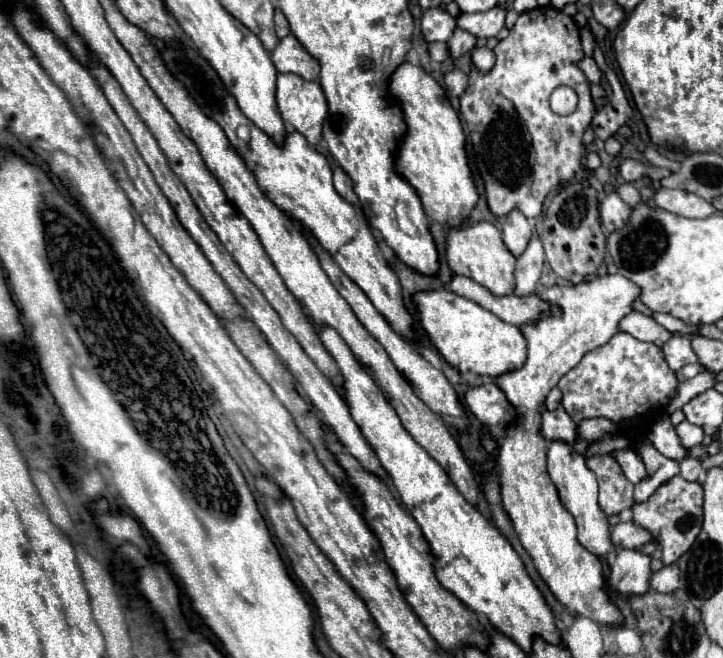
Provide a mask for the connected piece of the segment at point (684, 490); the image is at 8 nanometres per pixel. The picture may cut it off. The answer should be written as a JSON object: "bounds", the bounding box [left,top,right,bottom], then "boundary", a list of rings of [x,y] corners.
{"bounds":[632,475,702,573],"boundary":[[[680,475],[672,477],[664,485],[656,489],[656,493],[644,503],[634,503],[632,507],[632,521],[640,525],[642,529],[650,531],[652,539],[658,543],[656,551],[650,555],[652,557],[652,573],[676,563],[696,541],[700,529],[702,529],[702,485],[700,483],[690,483],[682,479]]]}

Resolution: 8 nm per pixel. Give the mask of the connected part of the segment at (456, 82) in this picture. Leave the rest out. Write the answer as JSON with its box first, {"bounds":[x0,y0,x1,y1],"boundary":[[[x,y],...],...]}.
{"bounds":[444,69,468,97],"boundary":[[[454,69],[454,71],[446,73],[444,83],[446,83],[446,89],[448,89],[450,95],[460,97],[468,87],[468,75],[464,71],[460,71],[460,69]]]}

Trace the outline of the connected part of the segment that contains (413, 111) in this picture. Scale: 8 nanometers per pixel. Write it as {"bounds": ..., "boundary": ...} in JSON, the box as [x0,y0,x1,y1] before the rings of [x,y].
{"bounds":[388,61,478,221],"boundary":[[[404,61],[388,79],[388,97],[398,103],[406,123],[406,135],[396,149],[394,167],[418,193],[424,213],[436,221],[466,221],[478,201],[478,191],[466,159],[466,137],[444,89],[418,65]]]}

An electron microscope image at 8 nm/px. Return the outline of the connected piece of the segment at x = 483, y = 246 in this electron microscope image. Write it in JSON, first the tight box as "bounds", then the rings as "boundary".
{"bounds":[446,221,516,295],"boundary":[[[488,221],[466,223],[466,225],[452,223],[450,231],[446,235],[446,261],[456,275],[466,275],[466,277],[474,279],[476,283],[480,283],[494,295],[512,293],[516,257],[510,255],[510,251],[506,249],[506,245],[500,237],[500,231]]]}

